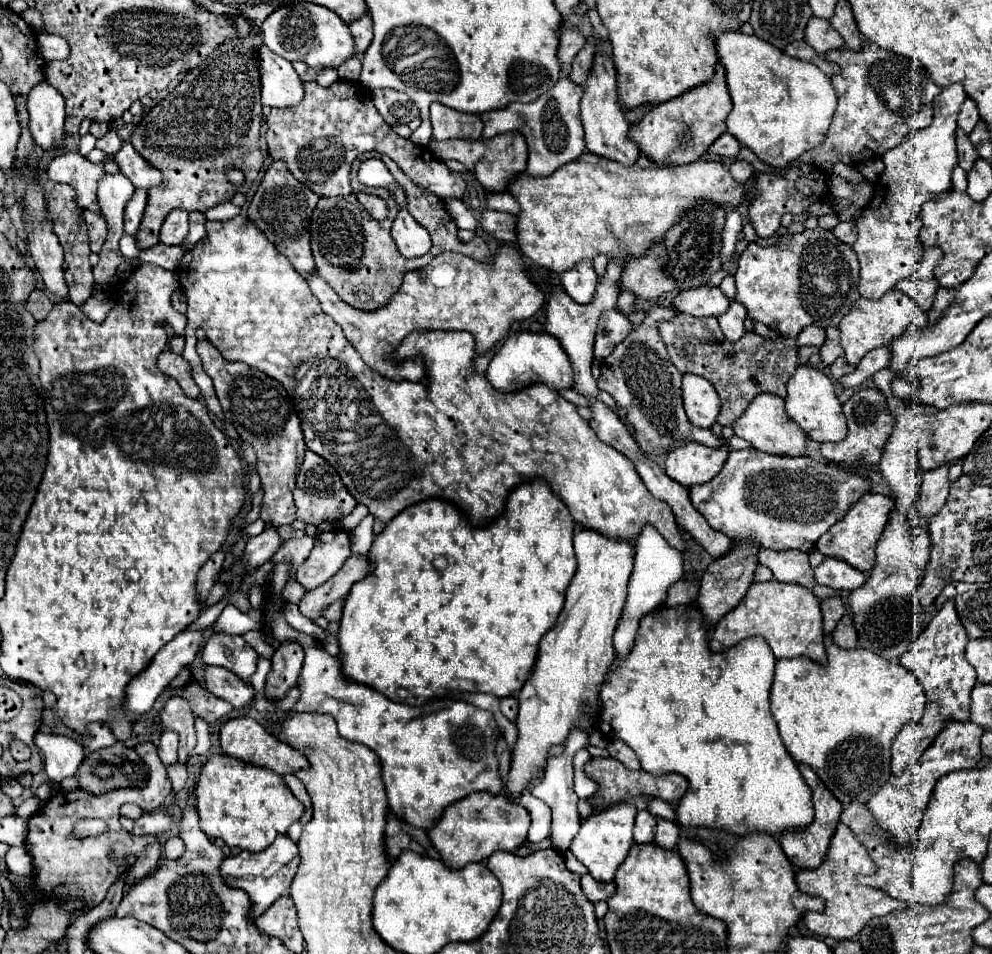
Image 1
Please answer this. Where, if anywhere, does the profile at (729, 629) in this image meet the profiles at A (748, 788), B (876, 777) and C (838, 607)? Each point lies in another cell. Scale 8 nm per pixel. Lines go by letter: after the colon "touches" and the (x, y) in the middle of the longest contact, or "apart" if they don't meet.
A: touches (740, 642)
B: touches (809, 657)
C: touches (822, 617)

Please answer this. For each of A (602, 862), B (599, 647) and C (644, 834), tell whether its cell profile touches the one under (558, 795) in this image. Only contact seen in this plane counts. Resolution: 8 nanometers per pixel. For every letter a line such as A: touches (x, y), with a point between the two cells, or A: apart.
A: touches (575, 835)
B: touches (572, 730)
C: apart

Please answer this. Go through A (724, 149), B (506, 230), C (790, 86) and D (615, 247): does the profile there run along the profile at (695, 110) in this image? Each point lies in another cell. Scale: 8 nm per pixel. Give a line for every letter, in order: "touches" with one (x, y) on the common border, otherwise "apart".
A: touches (715, 139)
B: apart
C: touches (728, 93)
D: touches (687, 163)

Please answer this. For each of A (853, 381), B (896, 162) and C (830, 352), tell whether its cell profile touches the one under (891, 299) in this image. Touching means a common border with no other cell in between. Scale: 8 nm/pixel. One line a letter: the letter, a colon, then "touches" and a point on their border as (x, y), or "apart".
A: touches (869, 351)
B: touches (878, 298)
C: touches (840, 341)

